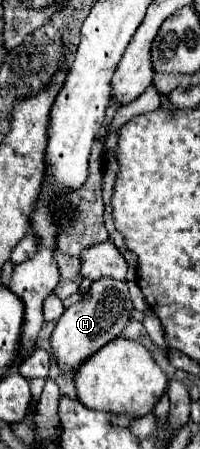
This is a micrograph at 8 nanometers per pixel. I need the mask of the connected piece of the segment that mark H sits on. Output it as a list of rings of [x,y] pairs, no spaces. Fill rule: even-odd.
[[[99,279],[91,285],[87,291],[85,299],[71,305],[61,317],[59,323],[55,325],[51,333],[51,351],[53,357],[59,363],[59,369],[65,377],[73,377],[77,373],[77,367],[81,361],[89,359],[99,351],[103,345],[107,345],[111,339],[119,337],[123,327],[131,319],[131,297],[125,281],[115,281],[115,279]]]

